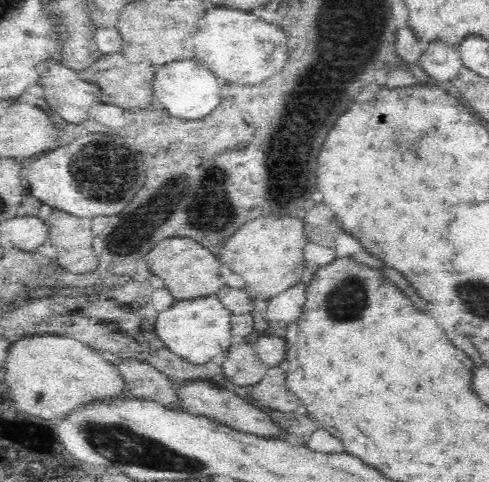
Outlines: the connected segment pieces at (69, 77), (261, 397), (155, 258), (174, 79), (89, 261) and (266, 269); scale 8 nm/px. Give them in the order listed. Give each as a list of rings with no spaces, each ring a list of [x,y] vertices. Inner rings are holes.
[[[46,60],[38,66],[38,85],[44,90],[45,101],[66,122],[78,124],[88,118],[90,108],[100,98],[100,88],[78,78],[78,71]]]
[[[283,366],[269,367],[264,379],[254,385],[251,396],[259,408],[290,413],[300,407],[300,400],[286,387],[286,372]]]
[[[166,238],[160,244],[154,246],[150,254],[146,254],[146,262],[150,270],[164,280],[166,288],[170,289],[172,296],[178,300],[198,298],[214,294],[218,289],[225,286],[220,278],[220,262],[216,256],[194,242],[192,238]]]
[[[182,60],[158,66],[153,84],[154,94],[162,102],[163,108],[172,116],[187,121],[198,121],[208,116],[212,110],[217,109],[222,100],[220,96],[222,82],[218,82],[218,78],[208,68],[204,68],[202,62],[196,60]]]
[[[53,209],[52,214],[46,218],[50,242],[58,252],[57,260],[68,272],[84,274],[98,266],[99,258],[94,256],[92,248],[94,236],[90,220],[58,209]]]
[[[260,216],[238,228],[238,232],[224,244],[220,260],[244,277],[247,288],[253,295],[268,301],[300,282],[305,268],[303,248],[314,239],[306,232],[305,224],[300,218]]]

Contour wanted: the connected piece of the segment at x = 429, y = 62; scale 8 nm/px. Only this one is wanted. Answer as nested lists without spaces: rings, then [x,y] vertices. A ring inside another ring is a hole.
[[[440,41],[424,46],[419,62],[428,76],[440,82],[448,82],[456,78],[463,67],[457,47]]]

